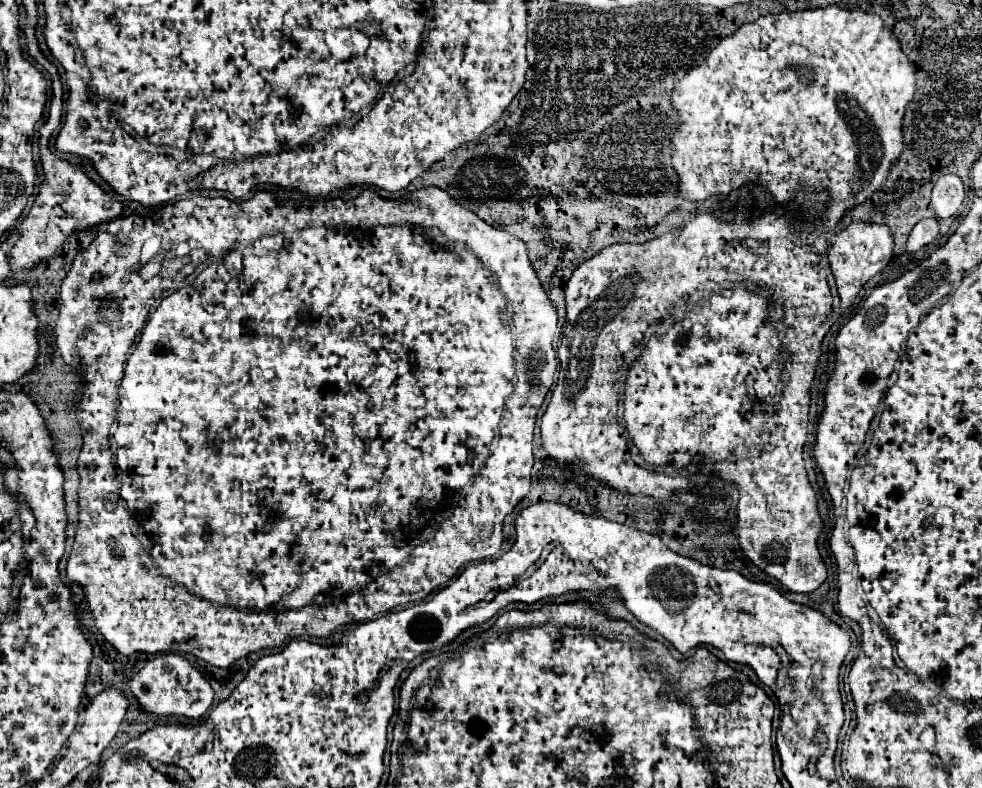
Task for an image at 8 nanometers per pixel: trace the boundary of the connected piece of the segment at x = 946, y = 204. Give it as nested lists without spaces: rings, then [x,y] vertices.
[[[945,173],[943,177],[939,177],[931,195],[931,205],[937,217],[941,219],[953,217],[959,211],[963,199],[965,199],[965,189],[963,189],[963,181],[957,175]]]

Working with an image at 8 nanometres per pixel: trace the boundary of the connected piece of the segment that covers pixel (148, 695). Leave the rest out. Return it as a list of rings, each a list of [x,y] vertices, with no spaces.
[[[175,653],[151,659],[141,671],[135,673],[135,677],[129,683],[129,689],[137,697],[143,709],[155,715],[165,715],[165,717],[175,715],[179,719],[191,719],[191,721],[203,719],[213,701],[213,689],[207,683],[207,679],[187,659]]]

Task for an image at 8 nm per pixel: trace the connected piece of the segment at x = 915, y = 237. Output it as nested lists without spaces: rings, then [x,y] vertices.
[[[931,217],[931,219],[919,221],[919,223],[911,229],[911,233],[909,233],[907,251],[909,251],[909,253],[919,251],[921,247],[929,245],[937,235],[939,235],[939,221],[937,221],[937,219]]]

